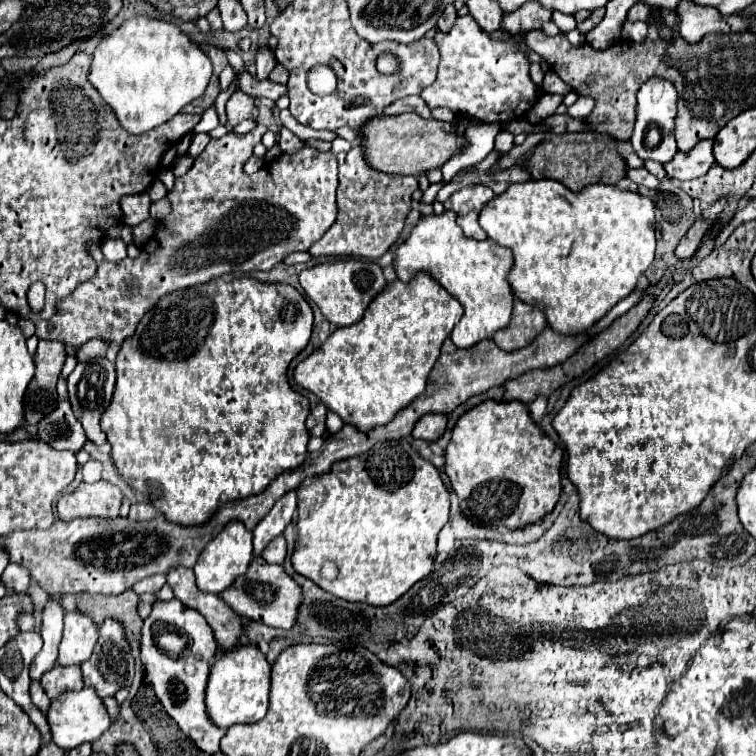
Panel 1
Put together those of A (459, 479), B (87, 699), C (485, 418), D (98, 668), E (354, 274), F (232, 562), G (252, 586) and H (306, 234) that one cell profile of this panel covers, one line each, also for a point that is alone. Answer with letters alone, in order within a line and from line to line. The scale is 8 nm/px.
A C
B
D
E
F
G
H

